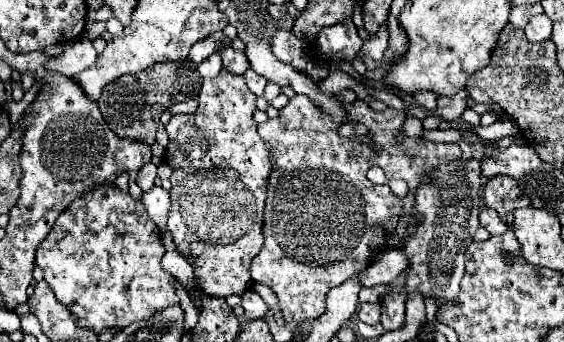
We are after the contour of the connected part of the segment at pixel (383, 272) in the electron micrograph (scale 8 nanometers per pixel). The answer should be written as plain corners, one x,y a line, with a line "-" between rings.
401,249
381,251
371,267
359,273
361,287
375,287
381,283
393,283
403,271
407,271
407,255

